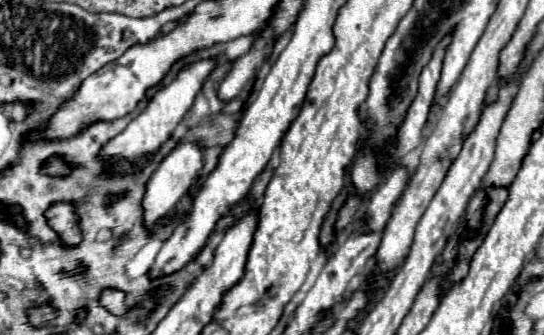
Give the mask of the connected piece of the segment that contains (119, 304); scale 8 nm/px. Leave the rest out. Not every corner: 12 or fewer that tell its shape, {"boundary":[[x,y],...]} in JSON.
{"boundary":[[104,290],[102,306],[114,314],[124,314],[124,294]]}

